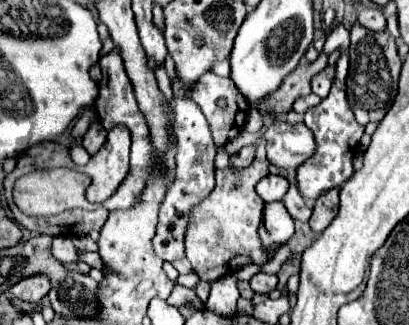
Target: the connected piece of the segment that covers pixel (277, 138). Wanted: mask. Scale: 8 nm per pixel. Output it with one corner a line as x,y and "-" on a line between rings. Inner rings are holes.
274,120
264,138
268,160
278,168
296,170
300,162
306,162
316,150
312,132
304,124
290,126
286,122

